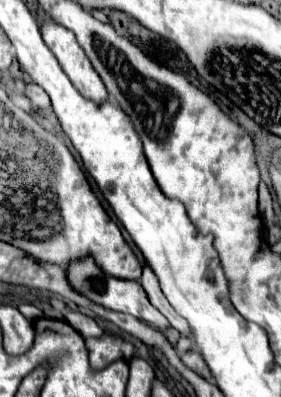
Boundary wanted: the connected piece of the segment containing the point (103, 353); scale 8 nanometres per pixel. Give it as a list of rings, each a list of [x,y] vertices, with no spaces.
[[[104,332],[99,338],[86,338],[85,342],[90,352],[90,366],[94,370],[102,370],[114,360],[130,360],[136,352],[132,342],[122,340],[112,332]]]

